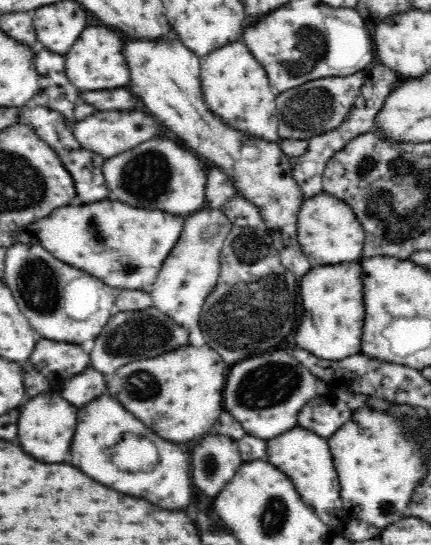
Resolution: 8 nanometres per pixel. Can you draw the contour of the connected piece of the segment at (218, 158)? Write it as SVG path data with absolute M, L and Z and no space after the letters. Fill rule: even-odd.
M127 37L124 40L124 47L125 59L127 59L129 71L131 71L131 81L127 88L133 91L134 95L145 104L145 107L167 127L167 131L173 131L176 137L183 139L191 149L194 149L196 155L202 158L207 166L217 166L233 179L239 195L243 195L245 199L261 210L262 227L271 236L273 245L281 256L281 263L297 277L304 276L313 267L312 260L301 251L297 239L296 225L304 195L297 182L292 178L290 157L281 150L280 143L283 138L277 139L277 141L265 141L244 133L241 135L239 130L229 127L224 121L221 121L220 117L209 111L207 102L204 101L200 81L201 59L177 37L160 40Z

